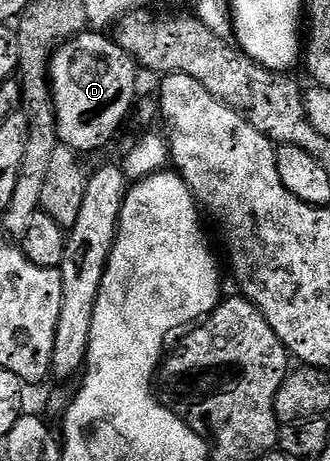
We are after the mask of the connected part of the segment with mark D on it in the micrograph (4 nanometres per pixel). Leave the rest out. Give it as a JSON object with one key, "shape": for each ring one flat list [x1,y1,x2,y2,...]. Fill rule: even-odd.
{"shape":[[81,33,67,43,61,43,52,53,50,78,52,80,52,105,56,110,56,137,63,146,77,153,96,151,112,139,112,134,124,123,128,114,133,114,136,95,136,71,138,64,130,53,120,48,119,43,108,39,107,34]]}

